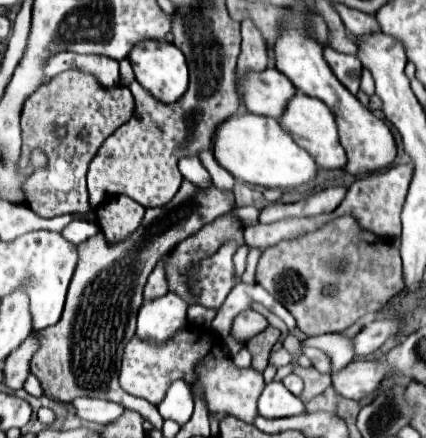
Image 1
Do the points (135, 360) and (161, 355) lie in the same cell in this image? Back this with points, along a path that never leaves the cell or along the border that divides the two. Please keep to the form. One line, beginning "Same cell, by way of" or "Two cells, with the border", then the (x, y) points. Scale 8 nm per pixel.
Same cell, by way of (146, 357)

